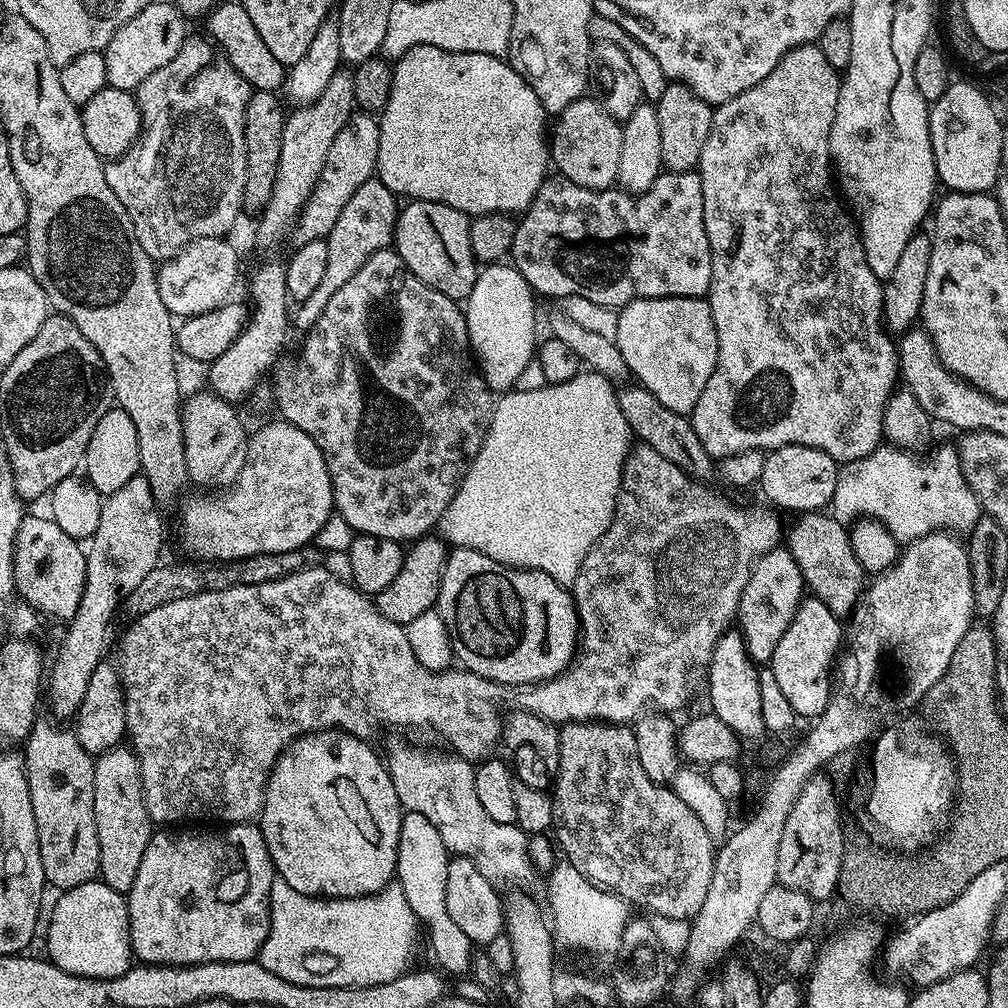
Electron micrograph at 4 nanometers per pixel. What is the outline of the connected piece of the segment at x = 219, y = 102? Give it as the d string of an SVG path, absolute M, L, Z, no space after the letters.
M185 39L183 46L178 50L178 54L173 60L166 62L166 66L162 66L160 70L154 70L154 74L150 74L150 78L146 78L137 86L134 95L136 104L140 107L140 137L128 151L121 156L109 159L104 165L106 182L110 185L110 190L114 190L118 202L122 202L142 250L146 250L146 254L153 262L172 259L180 249L198 238L227 237L228 231L235 226L236 219L239 218L240 212L242 213L244 208L244 187L246 186L246 170L248 169L244 123L246 122L246 106L250 102L254 89L246 82L246 78L242 78L242 74L238 74L238 70L234 70L231 62L217 51L207 39L204 39L205 41L192 39Z

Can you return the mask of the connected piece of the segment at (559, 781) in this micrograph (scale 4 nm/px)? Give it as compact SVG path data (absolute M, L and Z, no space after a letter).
M569 722L559 729L560 733L560 768L554 774L556 789L551 789L552 797L552 819L554 821L555 843L562 853L563 859L582 874L594 886L598 886L604 892L610 892L613 896L620 896L628 901L629 905L641 904L644 908L649 908L654 912L655 917L666 920L686 920L691 921L702 908L706 899L706 892L710 887L711 875L714 874L717 845L712 845L713 833L702 826L702 818L682 802L678 793L672 791L671 787L663 784L650 782L646 778L646 770L642 770L642 762L638 758L638 742L635 731L631 727L622 724L605 724L603 722Z

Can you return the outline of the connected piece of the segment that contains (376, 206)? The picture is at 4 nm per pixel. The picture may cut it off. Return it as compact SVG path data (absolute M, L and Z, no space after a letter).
M373 178L362 182L362 186L358 186L358 190L354 194L354 198L350 198L350 202L346 202L346 207L342 209L342 214L338 218L338 222L334 222L334 230L330 230L328 235L328 249L326 250L326 271L320 279L318 287L310 293L310 298L299 301L297 310L294 312L294 328L300 331L300 334L307 333L308 329L314 326L314 322L318 320L322 314L322 310L326 310L326 302L330 302L330 298L334 298L334 294L338 294L338 290L342 290L342 286L346 286L346 282L350 282L350 278L354 278L354 274L358 274L358 270L362 270L362 266L374 255L378 250L389 247L396 239L396 217L398 215L398 197L396 193L391 192L379 178Z

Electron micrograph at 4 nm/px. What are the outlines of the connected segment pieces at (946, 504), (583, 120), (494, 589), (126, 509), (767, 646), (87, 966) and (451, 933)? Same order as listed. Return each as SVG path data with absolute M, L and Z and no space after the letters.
M884 442L866 454L866 458L843 465L830 514L847 526L860 517L882 522L897 542L911 542L941 530L951 530L956 534L971 532L982 515L980 499L960 469L959 451L948 444L935 448L924 454L929 456L924 456Z
M581 98L570 102L566 110L556 117L556 129L550 132L550 160L559 175L570 178L570 182L578 182L578 186L586 186L590 190L602 190L613 187L618 181L618 161L622 155L622 124L615 120L594 98Z
M452 548L442 574L436 608L449 631L453 657L461 660L467 671L501 686L540 684L566 670L576 655L580 635L576 604L572 601L571 591L545 572L533 568L510 568L494 558L486 558L486 554L478 554L478 550Z
M142 474L136 475L126 482L125 486L116 490L114 494L103 499L100 510L98 528L88 540L85 551L87 558L86 582L84 583L82 602L79 608L67 623L67 628L56 654L56 660L50 666L50 673L46 684L46 696L50 698L50 706L57 719L66 720L73 717L80 708L82 698L85 697L90 676L100 663L103 663L106 648L106 636L112 620L112 614L121 607L125 597L141 583L150 570L159 565L160 550L162 548L161 513L156 507L153 491Z
M787 547L770 549L754 566L750 582L746 582L746 590L742 590L738 631L746 642L750 658L757 666L767 665L771 661L778 642L782 642L782 634L786 634L786 626L790 626L800 601L805 596L804 575Z
M99 879L83 883L81 886L65 889L50 916L46 930L46 956L59 969L66 970L75 976L92 979L109 980L121 977L129 971L134 962L132 939L129 934L129 910L127 897L116 890L111 890L104 881Z
M404 812L399 830L399 852L396 855L396 880L410 902L416 918L429 932L428 938L436 965L443 973L453 976L465 975L470 969L474 955L472 940L455 924L446 910L446 877L450 853L442 836L422 814Z

